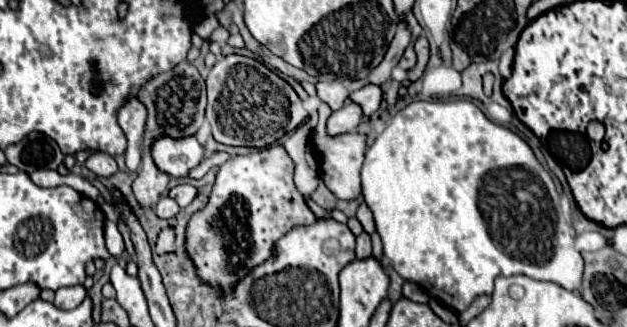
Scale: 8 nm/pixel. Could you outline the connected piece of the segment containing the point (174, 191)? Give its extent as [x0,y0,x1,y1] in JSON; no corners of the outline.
[169,184,197,208]

